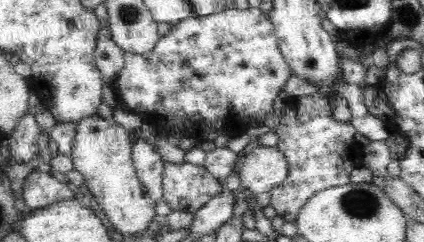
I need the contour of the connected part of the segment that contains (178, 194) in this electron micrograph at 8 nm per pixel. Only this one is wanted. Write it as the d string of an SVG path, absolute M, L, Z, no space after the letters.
M166 163L163 197L174 211L196 213L212 198L221 195L224 183L207 169L190 163Z

